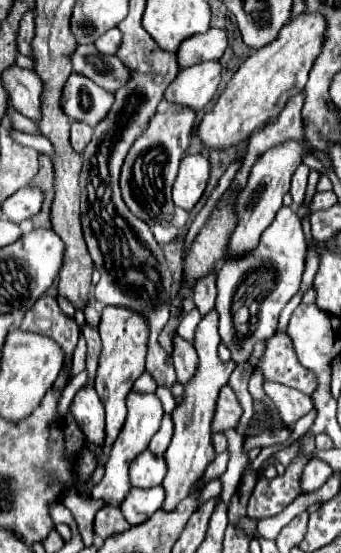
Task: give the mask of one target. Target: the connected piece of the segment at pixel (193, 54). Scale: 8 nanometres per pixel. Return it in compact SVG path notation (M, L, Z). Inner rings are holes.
M209 28L203 34L197 34L195 38L187 38L183 46L177 50L177 62L181 68L195 66L205 60L219 60L227 48L227 34L225 30Z

